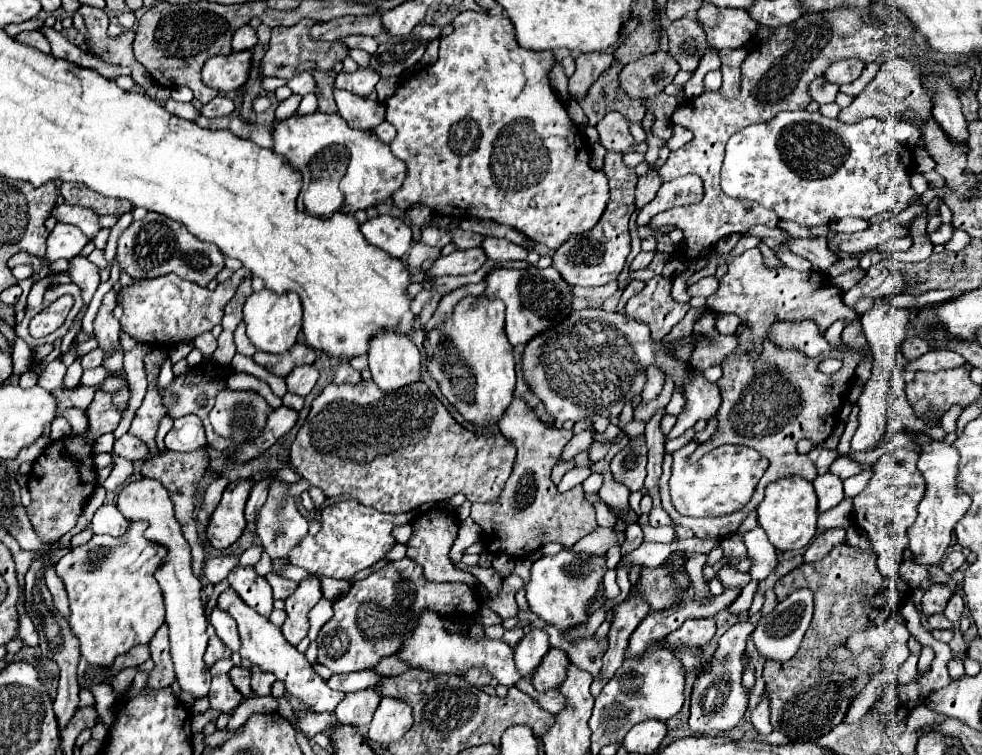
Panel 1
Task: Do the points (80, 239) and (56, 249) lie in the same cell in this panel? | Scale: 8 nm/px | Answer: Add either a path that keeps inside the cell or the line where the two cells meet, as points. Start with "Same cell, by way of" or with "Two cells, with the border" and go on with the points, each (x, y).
Same cell, by way of (71, 246)

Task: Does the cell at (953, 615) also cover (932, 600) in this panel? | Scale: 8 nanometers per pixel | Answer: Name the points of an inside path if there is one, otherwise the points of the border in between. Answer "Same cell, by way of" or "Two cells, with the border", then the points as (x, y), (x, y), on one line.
Two cells, with the border (944, 613), (945, 607), (947, 606), (949, 599), (951, 599), (954, 593)

